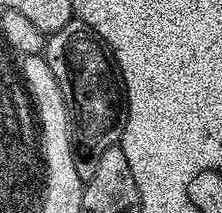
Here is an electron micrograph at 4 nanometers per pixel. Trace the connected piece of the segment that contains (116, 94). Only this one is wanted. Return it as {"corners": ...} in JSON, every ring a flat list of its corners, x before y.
{"corners":[[80,20,68,22,59,28,59,32,48,35,43,57,55,80,59,80,59,92,63,92,63,100,67,104,73,152,77,156,75,172,79,172,82,184,87,183,99,164,99,156,103,156,107,148,120,143,129,115,121,69,109,45]]}

